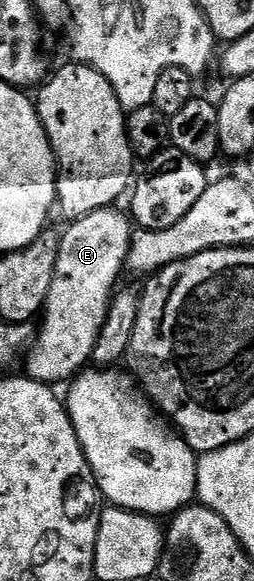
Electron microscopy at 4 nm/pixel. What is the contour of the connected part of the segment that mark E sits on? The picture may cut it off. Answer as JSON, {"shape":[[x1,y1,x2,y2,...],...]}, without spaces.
{"shape":[[118,208,88,212,88,216,73,219,67,225,70,227,64,232,61,231,58,240,56,276,52,276,52,288,48,288,48,300,42,308,34,345,24,358,25,377,47,384,55,384,54,382,66,384,87,369,88,363,93,359,100,328,104,328,110,299,114,297,116,287,119,285,118,277,124,274,126,256,130,251,132,222,123,211,122,214]]}

